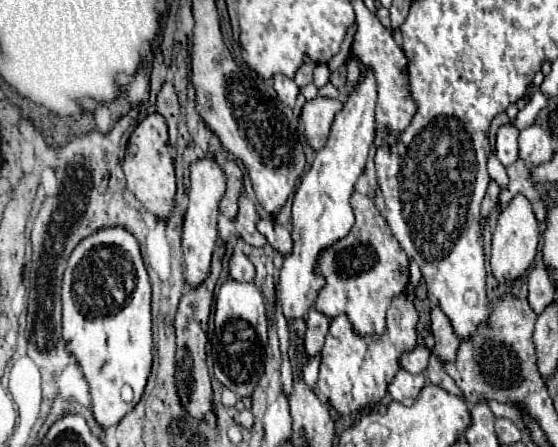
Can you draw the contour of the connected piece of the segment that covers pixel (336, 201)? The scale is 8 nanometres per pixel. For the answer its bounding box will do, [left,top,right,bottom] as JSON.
[278,68,376,318]

